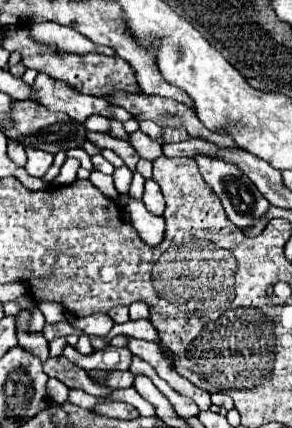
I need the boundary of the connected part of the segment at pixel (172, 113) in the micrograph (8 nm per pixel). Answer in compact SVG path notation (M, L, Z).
M112 94L110 102L116 106L126 108L136 120L152 120L160 128L186 128L190 134L204 138L208 142L214 142L218 146L228 146L234 148L236 144L228 134L220 132L210 132L194 114L192 108L172 102L170 98L160 98L160 96L146 96L146 94Z

